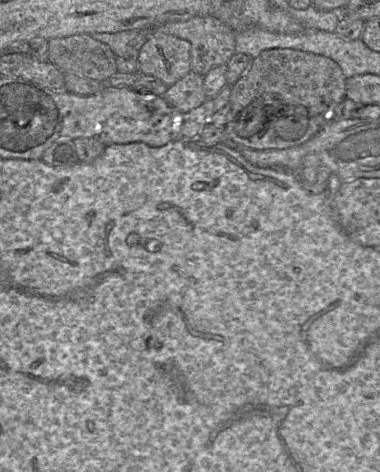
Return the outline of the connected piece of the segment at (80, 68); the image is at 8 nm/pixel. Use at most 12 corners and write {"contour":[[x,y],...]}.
{"contour":[[90,34],[52,38],[47,61],[105,83],[112,50]]}

